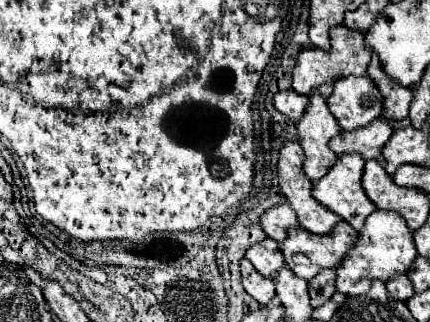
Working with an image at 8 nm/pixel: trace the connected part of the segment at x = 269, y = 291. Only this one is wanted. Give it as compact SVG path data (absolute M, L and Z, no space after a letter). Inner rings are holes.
M241 261L241 275L243 275L243 287L247 293L251 293L261 305L267 305L275 297L275 283L271 277L263 277L251 261Z

